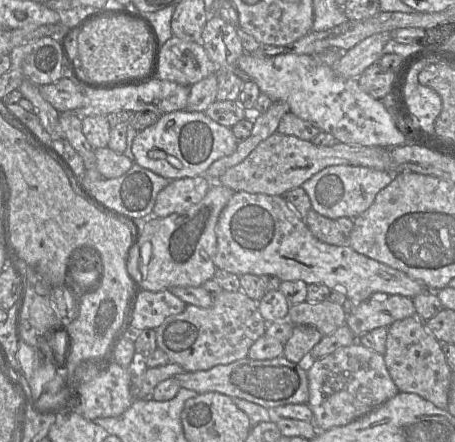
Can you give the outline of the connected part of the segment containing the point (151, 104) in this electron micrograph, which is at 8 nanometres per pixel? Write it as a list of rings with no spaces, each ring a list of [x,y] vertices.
[[[155,78],[140,86],[126,86],[110,90],[93,90],[84,88],[85,104],[83,107],[74,111],[76,111],[76,114],[83,119],[87,116],[107,116],[112,112],[120,110],[153,111],[160,114],[185,110],[187,108],[189,87],[190,86],[184,86],[172,81]]]

